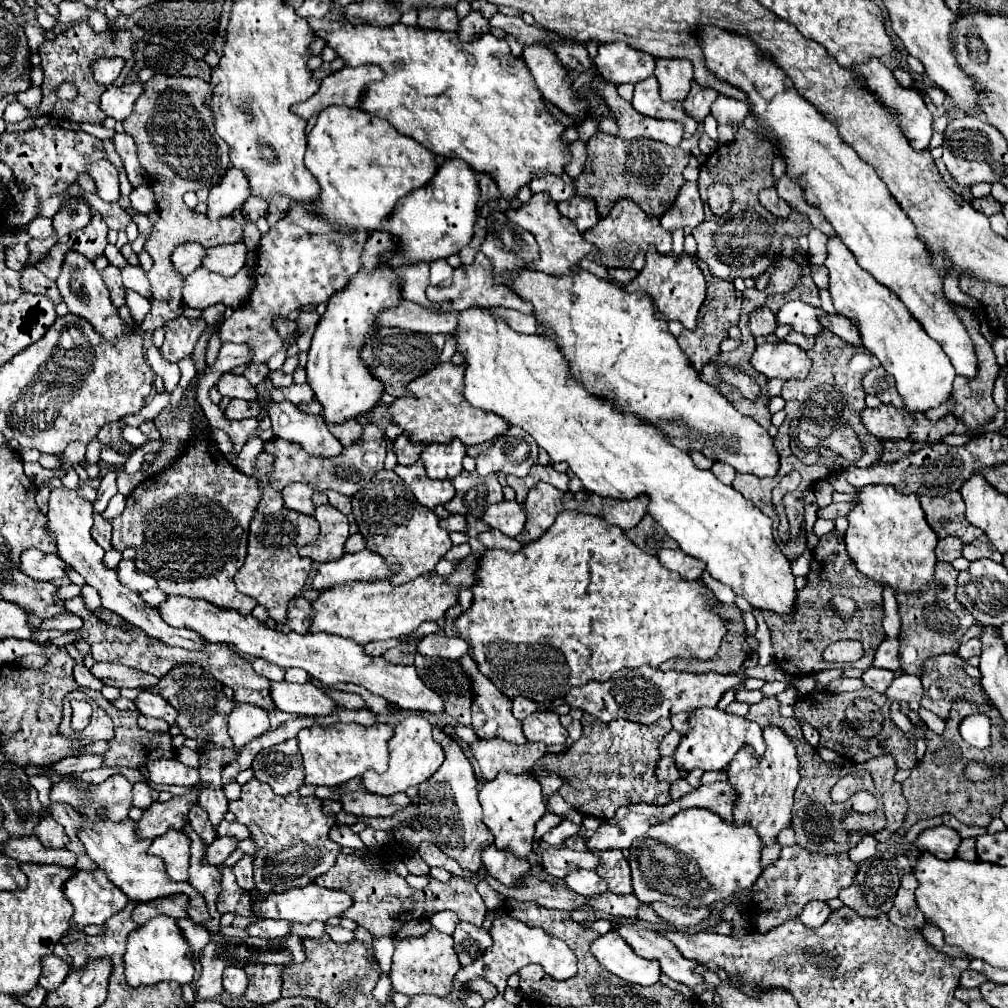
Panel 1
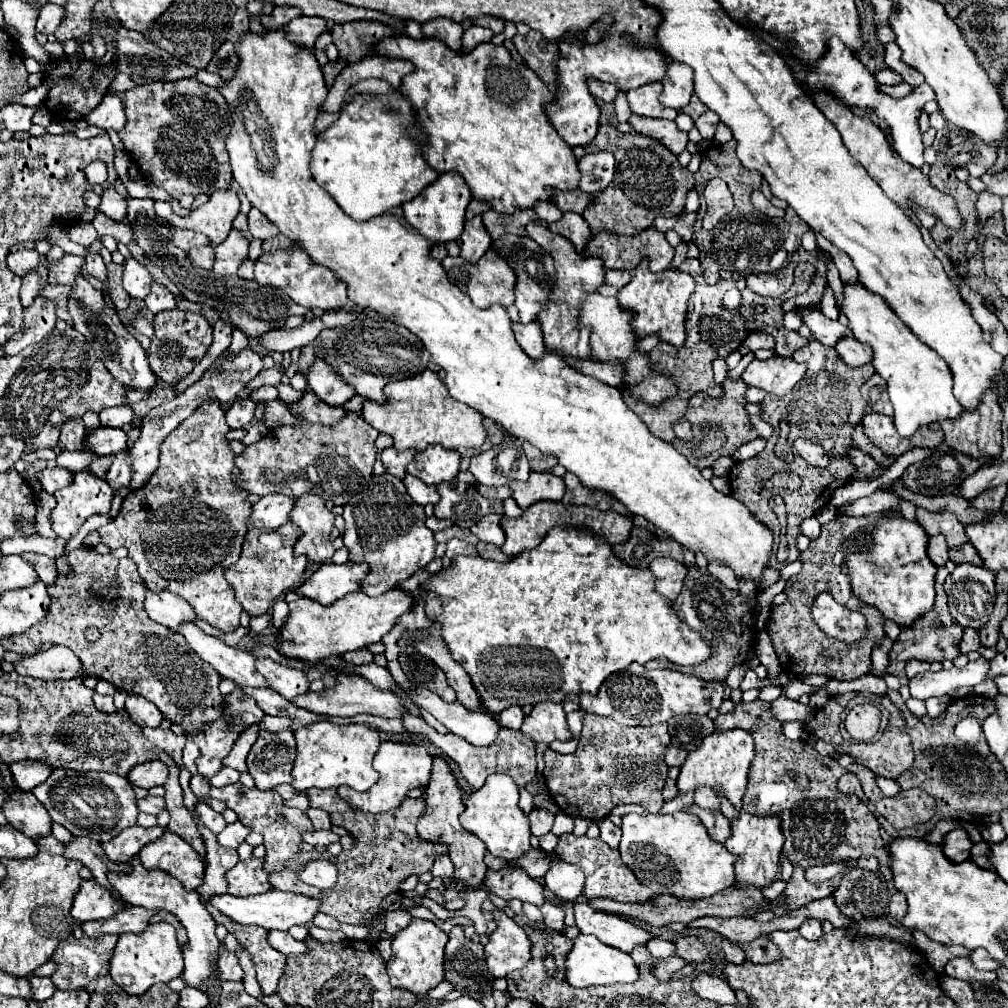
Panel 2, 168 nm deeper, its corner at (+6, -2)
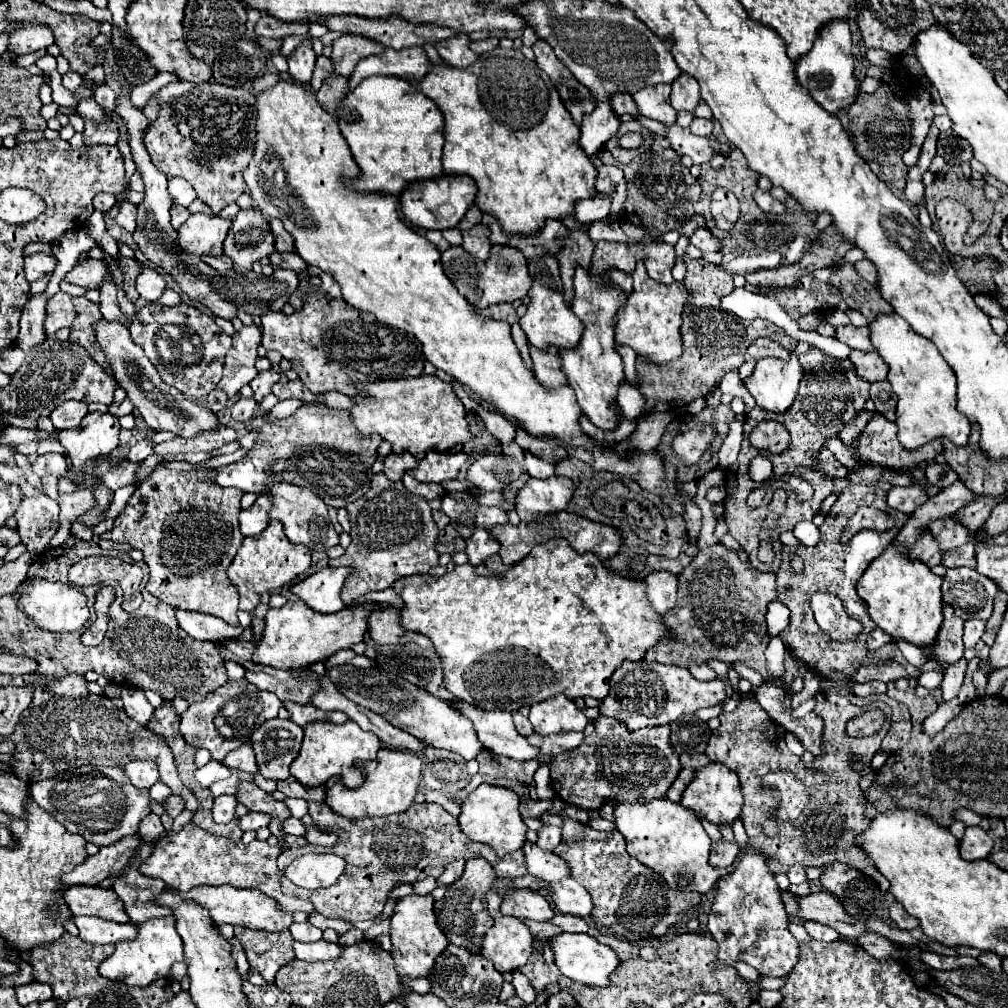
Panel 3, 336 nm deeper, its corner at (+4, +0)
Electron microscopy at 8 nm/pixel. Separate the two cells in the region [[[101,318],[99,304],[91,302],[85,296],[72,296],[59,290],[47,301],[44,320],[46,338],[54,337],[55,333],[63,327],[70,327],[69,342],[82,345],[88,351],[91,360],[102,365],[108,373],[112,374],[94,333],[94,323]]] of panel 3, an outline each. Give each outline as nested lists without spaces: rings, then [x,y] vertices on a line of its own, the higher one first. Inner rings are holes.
[[[59,290],[58,293],[48,298],[44,320],[46,338],[54,337],[55,333],[63,327],[71,328],[75,314],[72,295]]]
[[[72,296],[72,302],[76,314],[70,328],[69,342],[82,345],[88,351],[91,360],[102,365],[108,373],[112,374],[109,363],[102,354],[102,349],[99,348],[94,333],[94,323],[102,318],[99,304],[91,302],[85,296]]]

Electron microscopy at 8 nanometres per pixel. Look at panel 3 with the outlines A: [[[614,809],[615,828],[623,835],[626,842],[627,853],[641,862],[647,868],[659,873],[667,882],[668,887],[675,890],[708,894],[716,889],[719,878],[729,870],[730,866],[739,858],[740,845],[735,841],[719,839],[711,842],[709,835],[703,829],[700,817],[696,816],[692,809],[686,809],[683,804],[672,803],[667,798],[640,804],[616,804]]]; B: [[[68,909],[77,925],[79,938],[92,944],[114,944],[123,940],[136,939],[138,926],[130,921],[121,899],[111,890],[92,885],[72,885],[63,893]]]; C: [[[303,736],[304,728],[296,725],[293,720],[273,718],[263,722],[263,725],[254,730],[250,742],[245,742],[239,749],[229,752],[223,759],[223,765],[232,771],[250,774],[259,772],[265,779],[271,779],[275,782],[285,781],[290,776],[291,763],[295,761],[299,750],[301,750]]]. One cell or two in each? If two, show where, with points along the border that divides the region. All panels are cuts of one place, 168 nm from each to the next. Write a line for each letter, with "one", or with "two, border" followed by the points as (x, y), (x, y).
A: two, border (710, 841), (708, 860), (715, 866), (724, 867), (727, 870)
B: two, border (74, 916), (92, 915), (98, 916), (101, 919), (113, 920), (116, 923), (129, 921)
C: two, border (250, 741), (255, 756), (258, 771)

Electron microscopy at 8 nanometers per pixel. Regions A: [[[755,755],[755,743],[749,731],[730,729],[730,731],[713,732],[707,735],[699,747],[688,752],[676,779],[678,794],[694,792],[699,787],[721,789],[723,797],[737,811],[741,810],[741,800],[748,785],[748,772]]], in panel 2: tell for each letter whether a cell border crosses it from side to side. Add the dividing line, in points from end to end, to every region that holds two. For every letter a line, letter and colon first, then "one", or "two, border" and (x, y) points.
A: one

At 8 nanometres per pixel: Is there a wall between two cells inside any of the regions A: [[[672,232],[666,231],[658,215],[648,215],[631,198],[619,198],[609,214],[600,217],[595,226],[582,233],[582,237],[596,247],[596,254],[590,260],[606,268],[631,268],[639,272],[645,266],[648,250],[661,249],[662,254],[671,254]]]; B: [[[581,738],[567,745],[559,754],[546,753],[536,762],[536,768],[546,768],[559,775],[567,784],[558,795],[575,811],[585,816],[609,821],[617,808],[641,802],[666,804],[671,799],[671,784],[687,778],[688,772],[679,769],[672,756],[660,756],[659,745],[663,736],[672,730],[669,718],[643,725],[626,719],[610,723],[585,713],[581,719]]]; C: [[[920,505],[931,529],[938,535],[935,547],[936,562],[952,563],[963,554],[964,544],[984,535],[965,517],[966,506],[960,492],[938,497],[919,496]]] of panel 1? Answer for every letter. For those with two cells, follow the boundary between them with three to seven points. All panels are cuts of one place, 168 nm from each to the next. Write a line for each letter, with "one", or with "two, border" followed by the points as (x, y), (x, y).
A: one
B: two, border (660, 756), (655, 762), (654, 773), (660, 779), (666, 780), (670, 784)
C: two, border (938, 539), (953, 535), (957, 536), (963, 544)

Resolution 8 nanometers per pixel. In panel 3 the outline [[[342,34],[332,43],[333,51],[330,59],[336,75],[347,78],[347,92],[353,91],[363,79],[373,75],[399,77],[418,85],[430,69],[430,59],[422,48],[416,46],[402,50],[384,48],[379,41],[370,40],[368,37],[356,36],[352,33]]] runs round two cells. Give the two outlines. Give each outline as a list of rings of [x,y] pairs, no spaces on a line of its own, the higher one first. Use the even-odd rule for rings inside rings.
[[[352,33],[342,34],[333,41],[333,51],[330,56],[336,75],[349,78],[353,74],[358,61],[384,51],[384,45],[379,44],[379,41],[356,36]]]
[[[416,46],[402,50],[384,48],[383,53],[358,61],[353,74],[347,78],[347,92],[353,91],[363,79],[373,75],[399,77],[418,85],[430,69],[429,60],[424,49]]]

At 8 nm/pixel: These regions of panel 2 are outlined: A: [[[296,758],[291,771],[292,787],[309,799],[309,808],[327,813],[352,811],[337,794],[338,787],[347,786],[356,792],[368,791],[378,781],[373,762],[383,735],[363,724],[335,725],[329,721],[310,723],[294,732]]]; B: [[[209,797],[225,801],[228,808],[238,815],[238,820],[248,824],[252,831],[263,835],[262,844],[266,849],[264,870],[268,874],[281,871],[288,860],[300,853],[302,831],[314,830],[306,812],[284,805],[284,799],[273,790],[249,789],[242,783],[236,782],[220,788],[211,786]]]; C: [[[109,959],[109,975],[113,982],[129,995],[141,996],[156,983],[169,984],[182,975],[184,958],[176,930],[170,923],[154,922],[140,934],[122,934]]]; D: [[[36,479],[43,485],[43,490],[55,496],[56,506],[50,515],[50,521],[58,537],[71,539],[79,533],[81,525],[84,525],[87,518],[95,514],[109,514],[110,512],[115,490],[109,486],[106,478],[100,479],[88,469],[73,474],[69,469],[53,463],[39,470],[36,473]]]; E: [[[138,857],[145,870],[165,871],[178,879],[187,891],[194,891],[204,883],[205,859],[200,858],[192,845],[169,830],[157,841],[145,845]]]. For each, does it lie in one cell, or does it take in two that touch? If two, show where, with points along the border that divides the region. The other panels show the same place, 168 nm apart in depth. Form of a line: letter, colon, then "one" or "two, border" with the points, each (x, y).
A: two, border (337, 788), (334, 786), (324, 789), (312, 787), (299, 792)
B: one
C: one
D: two, border (73, 474), (68, 484), (58, 488), (53, 493)
E: one

